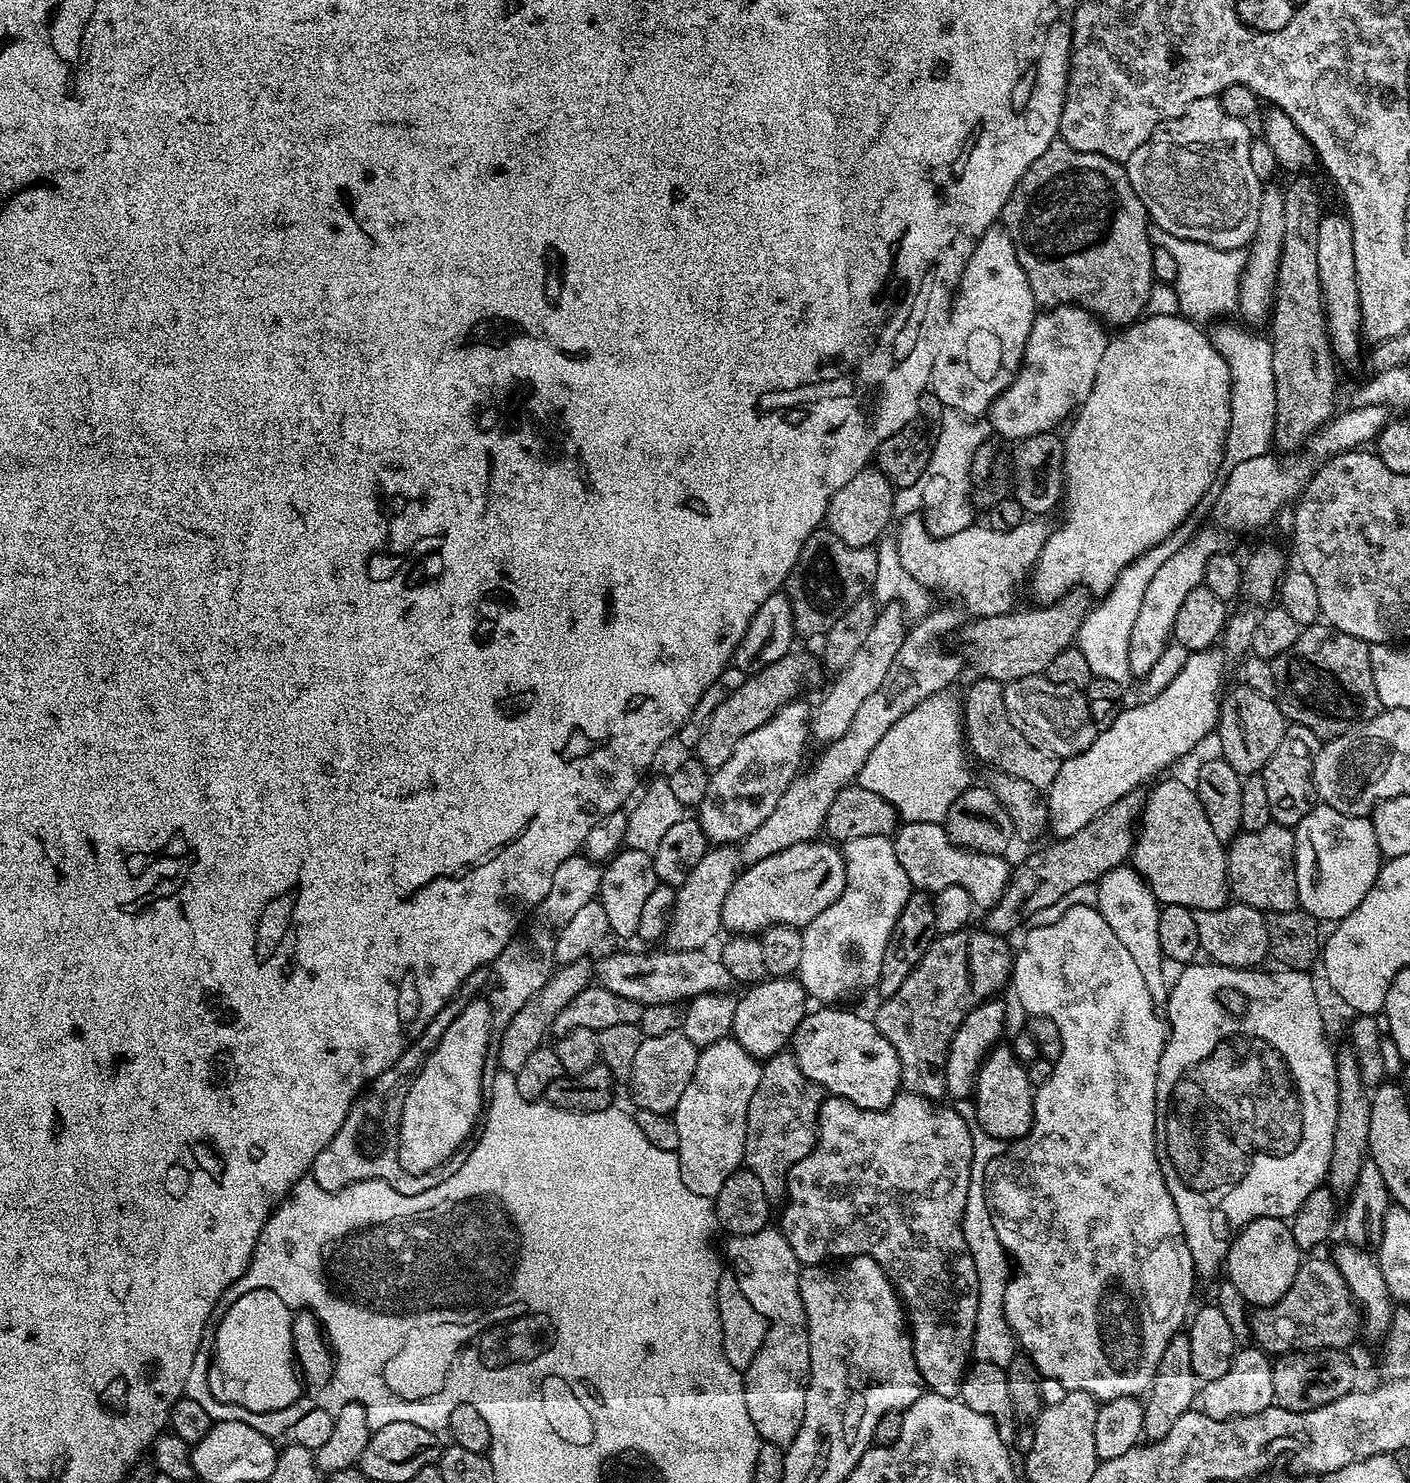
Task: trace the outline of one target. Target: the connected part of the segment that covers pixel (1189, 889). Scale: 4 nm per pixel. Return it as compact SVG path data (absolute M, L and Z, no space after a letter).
M1164 780L1152 793L1147 793L1144 810L1138 821L1138 831L1134 836L1130 864L1147 882L1161 905L1181 904L1197 912L1218 910L1230 903L1226 846L1214 834L1197 789L1191 783L1188 785L1180 780Z

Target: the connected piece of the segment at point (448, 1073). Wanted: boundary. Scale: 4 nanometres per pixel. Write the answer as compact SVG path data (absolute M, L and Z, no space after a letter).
M474 998L446 1026L438 1046L424 1057L406 1094L400 1119L398 1158L412 1177L443 1169L443 1164L477 1131L486 1100L484 1063L488 1060L488 1043L493 1040L492 1008L487 999Z

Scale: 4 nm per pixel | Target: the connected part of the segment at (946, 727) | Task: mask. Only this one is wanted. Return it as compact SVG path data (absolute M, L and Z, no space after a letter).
M945 690L926 698L910 714L898 718L882 734L882 742L870 750L858 782L886 798L904 822L938 824L958 798L970 786L968 764L964 761L966 744L962 739L962 706L955 691Z

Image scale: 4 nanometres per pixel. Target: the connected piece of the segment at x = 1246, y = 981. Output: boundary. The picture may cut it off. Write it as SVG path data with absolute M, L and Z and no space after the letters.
M1193 962L1193 963L1191 963L1191 964L1189 964L1189 965L1187 965L1187 966L1184 966L1184 967L1181 967L1181 968L1180 968L1180 969L1179 969L1179 972L1180 972L1180 977L1178 977L1178 978L1177 978L1177 980L1174 980L1174 983L1173 983L1173 984L1172 984L1172 985L1171 985L1171 988L1170 988L1170 991L1169 991L1169 994L1168 994L1168 1003L1167 1003L1167 1005L1166 1005L1166 1011L1168 1011L1168 1016L1167 1016L1167 1012L1166 1012L1166 1020L1167 1020L1167 1023L1168 1023L1168 1024L1169 1024L1169 1025L1170 1025L1170 1031L1169 1031L1169 1032L1168 1032L1168 1033L1167 1033L1167 1036L1166 1036L1166 1039L1165 1039L1165 1042L1164 1042L1164 1049L1163 1049L1163 1050L1162 1050L1162 1058L1161 1058L1161 1059L1160 1059L1160 1061L1159 1061L1159 1062L1158 1062L1158 1078L1157 1078L1157 1079L1156 1079L1156 1153L1157 1153L1157 1154L1158 1154L1158 1162L1159 1162L1159 1163L1160 1163L1160 1169L1161 1169L1161 1170L1162 1170L1162 1178L1166 1178L1166 1190L1170 1190L1170 1198L1174 1198L1174 1206L1178 1206L1178 1218L1179 1218L1179 1219L1180 1219L1180 1221L1181 1221L1181 1222L1182 1222L1182 1230L1183 1230L1183 1231L1184 1231L1184 1237L1185 1237L1185 1238L1186 1238L1186 1242L1187 1242L1187 1243L1188 1243L1188 1245L1189 1245L1189 1246L1190 1246L1190 1252L1191 1252L1191 1254L1192 1254L1192 1257L1193 1257L1193 1258L1194 1258L1194 1262L1195 1262L1195 1263L1196 1263L1196 1270L1197 1270L1197 1273L1199 1273L1199 1275L1200 1275L1200 1276L1201 1276L1201 1277L1204 1277L1204 1276L1212 1276L1212 1275L1214 1275L1214 1274L1215 1274L1215 1272L1216 1272L1216 1271L1218 1271L1218 1270L1219 1270L1219 1268L1220 1268L1220 1271L1221 1271L1221 1268L1222 1268L1222 1261L1223 1261L1223 1260L1224 1260L1224 1259L1225 1259L1225 1257L1227 1257L1227 1254L1228 1254L1228 1248L1229 1248L1229 1247L1230 1247L1230 1246L1231 1246L1231 1244L1232 1244L1232 1240L1233 1240L1233 1238L1234 1238L1234 1237L1236 1237L1236 1235L1237 1235L1237 1234L1239 1234L1239 1232L1241 1232L1241 1231L1242 1231L1242 1229L1243 1229L1243 1228L1245 1228L1245 1227L1246 1227L1246 1226L1247 1226L1247 1224L1249 1224L1249 1223L1250 1223L1250 1222L1254 1222L1254 1221L1255 1221L1255 1220L1257 1220L1257 1219L1258 1219L1258 1218L1270 1218L1270 1217L1271 1217L1271 1216L1279 1216L1279 1217L1281 1217L1281 1218L1292 1218L1292 1217L1293 1217L1293 1216L1294 1216L1294 1215L1295 1215L1295 1213L1296 1213L1296 1212L1297 1212L1297 1211L1298 1211L1298 1210L1299 1210L1299 1207L1300 1207L1300 1206L1302 1206L1302 1204L1303 1204L1303 1203L1304 1203L1304 1202L1305 1202L1305 1201L1306 1201L1306 1198L1308 1198L1308 1197L1309 1197L1309 1195L1310 1195L1310 1192L1311 1192L1311 1191L1312 1191L1312 1190L1314 1190L1314 1189L1315 1189L1315 1188L1317 1188L1317 1187L1319 1187L1319 1186L1320 1186L1320 1185L1323 1185L1323 1184L1324 1184L1324 1183L1325 1183L1325 1180L1326 1180L1326 1177L1327 1177L1327 1174L1328 1174L1328 1167L1329 1167L1329 1166L1330 1166L1330 1154L1331 1154L1331 1153L1332 1153L1332 1151L1333 1151L1333 1150L1334 1150L1334 1122L1335 1122L1335 1121L1336 1121L1336 1119L1337 1119L1337 1118L1338 1118L1338 1082L1337 1082L1337 1081L1336 1081L1336 1052L1335 1052L1335 1051L1334 1051L1334 1048L1331 1048L1331 1046L1330 1046L1330 1045L1328 1045L1328 1036L1327 1036L1327 1034L1326 1034L1326 1033L1324 1033L1324 1016L1323 1016L1323 1014L1322 1014L1322 1013L1320 1013L1320 1000L1319 1000L1319 998L1318 998L1318 997L1316 997L1316 988L1315 988L1315 986L1314 986L1314 985L1312 985L1312 980L1311 980L1311 978L1310 978L1310 977L1308 977L1308 975L1309 975L1309 973L1308 973L1308 972L1307 972L1307 971L1304 971L1304 970L1279 970L1279 971L1280 971L1280 972L1260 972L1260 971L1264 971L1264 970L1257 970L1257 969L1256 969L1256 968L1231 968L1231 967L1230 967L1230 966L1222 966L1222 965L1221 965L1221 964L1214 964L1214 963L1211 963L1211 962L1203 962L1203 963L1204 963L1204 964L1200 964L1200 963L1201 963L1201 962Z

